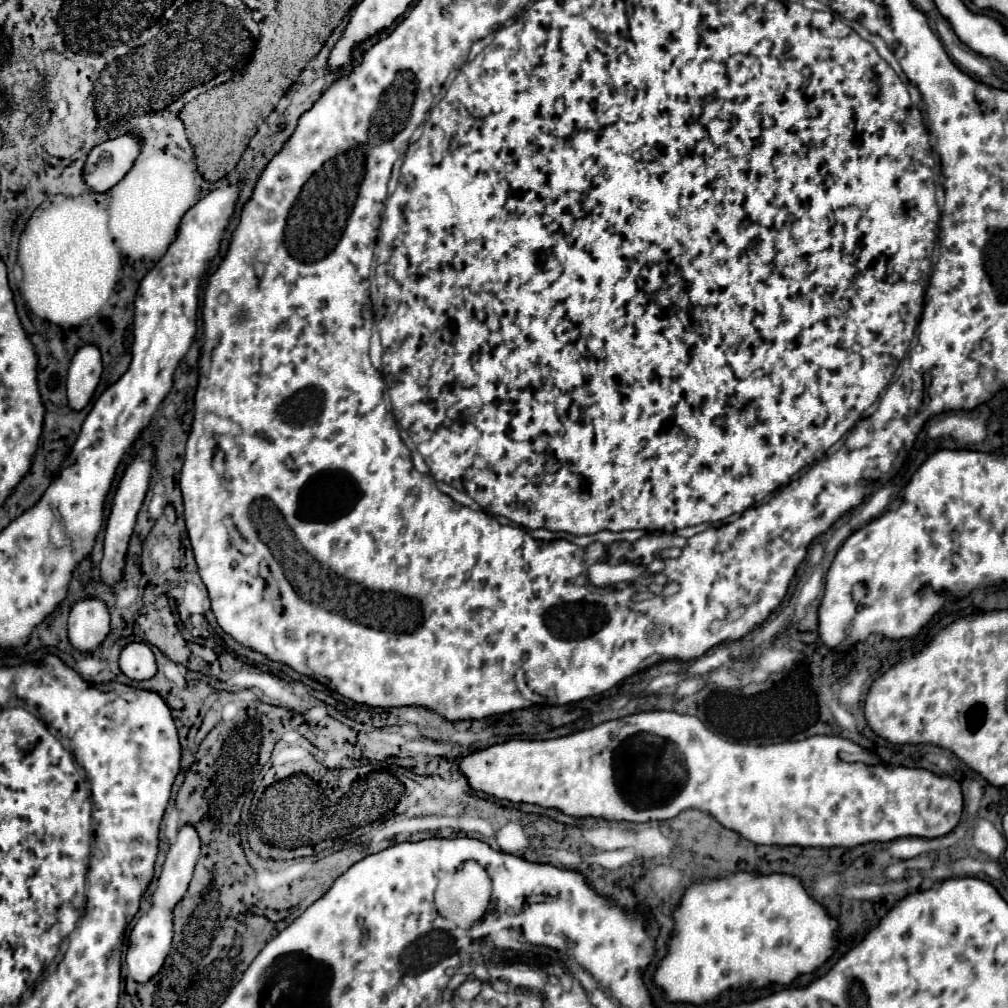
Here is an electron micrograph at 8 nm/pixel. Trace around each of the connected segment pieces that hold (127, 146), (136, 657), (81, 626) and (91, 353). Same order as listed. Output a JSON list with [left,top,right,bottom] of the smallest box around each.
[[83,136,139,194],[119,642,157,680],[69,598,109,650],[67,346,103,410]]

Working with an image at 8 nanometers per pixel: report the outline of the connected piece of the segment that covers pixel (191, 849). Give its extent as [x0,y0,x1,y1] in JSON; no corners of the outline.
[127,828,199,982]

